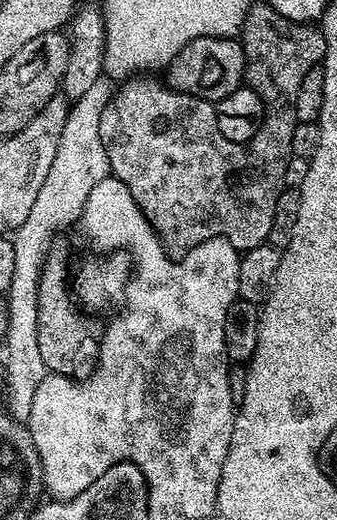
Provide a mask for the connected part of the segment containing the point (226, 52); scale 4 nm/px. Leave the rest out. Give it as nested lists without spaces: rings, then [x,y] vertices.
[[[197,38],[189,42],[165,67],[165,85],[182,94],[191,94],[212,103],[224,100],[224,96],[236,92],[244,85],[246,57],[241,41],[233,38]]]

